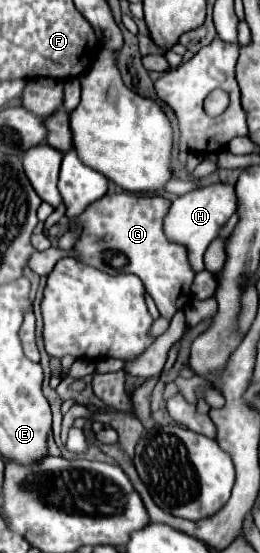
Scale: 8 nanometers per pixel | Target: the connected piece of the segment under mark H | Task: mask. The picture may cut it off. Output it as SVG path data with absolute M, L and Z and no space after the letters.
M217 182L217 184L203 186L203 188L195 188L183 196L179 196L171 204L171 210L167 214L167 240L175 242L175 244L183 244L187 248L187 256L189 256L189 264L191 264L193 272L203 270L203 254L205 254L207 246L211 244L211 240L217 238L223 224L237 210L235 202L237 202L235 186L227 184L227 182Z

